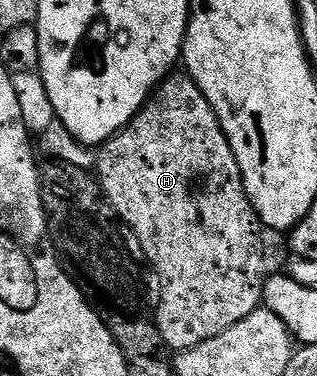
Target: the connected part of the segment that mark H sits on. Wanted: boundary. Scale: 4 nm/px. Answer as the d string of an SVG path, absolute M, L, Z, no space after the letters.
M178 73L167 78L154 91L150 101L143 106L142 111L134 117L133 122L126 127L121 136L113 139L105 147L104 153L106 155L103 158L101 155L96 162L96 177L113 213L123 223L126 221L130 225L130 230L134 233L135 240L142 245L147 260L154 265L155 272L162 277L162 303L159 304L158 310L156 306L156 321L160 336L166 341L167 347L174 352L191 350L196 348L196 344L204 344L204 340L212 340L212 336L220 336L220 332L228 332L228 328L240 324L240 320L244 320L253 310L259 309L262 302L262 284L268 274L266 262L262 259L262 242L258 239L258 230L260 231L258 214L252 208L246 195L240 164L236 164L236 156L228 144L226 133L222 130L222 125L212 108L212 104L208 104L204 92L200 92L197 84L185 73Z

